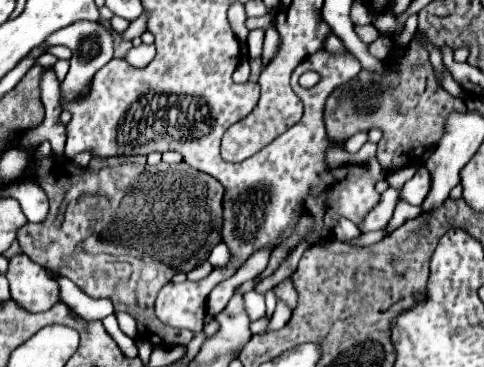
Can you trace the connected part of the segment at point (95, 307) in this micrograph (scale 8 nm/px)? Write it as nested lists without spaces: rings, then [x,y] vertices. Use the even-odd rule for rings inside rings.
[[[56,276],[56,282],[60,286],[60,302],[66,304],[82,320],[104,320],[106,316],[114,314],[112,302],[108,298],[92,298],[64,276]]]

